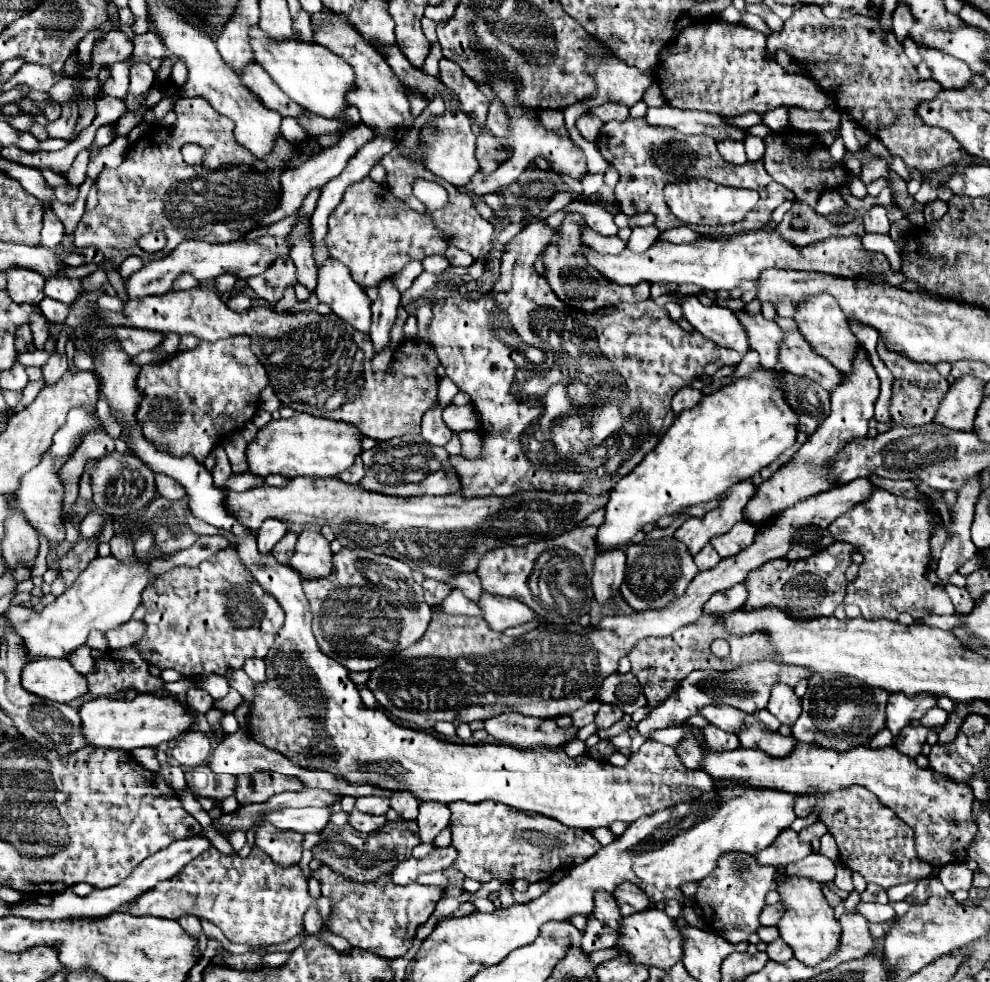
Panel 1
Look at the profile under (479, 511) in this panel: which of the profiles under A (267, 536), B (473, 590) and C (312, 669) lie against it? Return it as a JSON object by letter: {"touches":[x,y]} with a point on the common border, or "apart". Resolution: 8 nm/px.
{"A":{"touches":[270,518]},"B":{"touches":[462,574]},"C":{"touches":[234,517]}}

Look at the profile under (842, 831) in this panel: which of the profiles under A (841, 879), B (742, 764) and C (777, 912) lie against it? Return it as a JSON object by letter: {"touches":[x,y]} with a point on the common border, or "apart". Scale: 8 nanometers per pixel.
{"A":{"touches":[845,865]},"B":{"touches":[892,810]},"C":"apart"}

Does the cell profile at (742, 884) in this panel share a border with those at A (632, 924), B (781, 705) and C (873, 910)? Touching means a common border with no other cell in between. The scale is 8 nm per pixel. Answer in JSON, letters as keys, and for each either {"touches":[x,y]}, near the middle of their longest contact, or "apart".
{"A":"apart","B":"apart","C":"apart"}

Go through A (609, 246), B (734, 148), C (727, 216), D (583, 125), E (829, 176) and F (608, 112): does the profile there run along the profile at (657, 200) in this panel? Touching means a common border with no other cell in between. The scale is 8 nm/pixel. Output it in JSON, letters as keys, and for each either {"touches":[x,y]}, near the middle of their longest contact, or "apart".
{"A":"apart","B":{"touches":[726,159]},"C":{"touches":[701,178]},"D":{"touches":[599,133]},"E":{"touches":[777,180]},"F":{"touches":[615,120]}}

